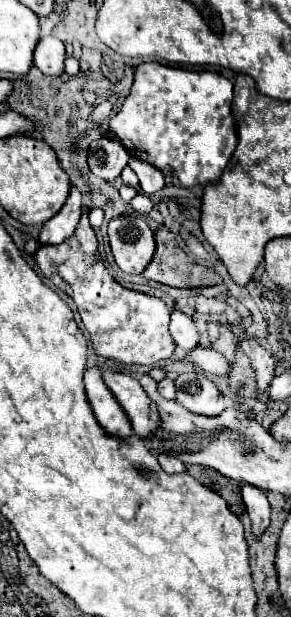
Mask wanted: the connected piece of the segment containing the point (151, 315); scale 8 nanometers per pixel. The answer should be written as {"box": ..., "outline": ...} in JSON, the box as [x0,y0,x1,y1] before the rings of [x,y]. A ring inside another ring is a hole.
{"box":[34,206,176,366],"outline":[[[88,206],[82,208],[76,232],[68,240],[56,246],[40,246],[34,258],[42,274],[54,278],[54,284],[72,296],[98,356],[146,366],[172,356],[176,344],[168,332],[170,310],[160,298],[126,290],[108,274],[98,254],[96,234],[88,222]]]}

